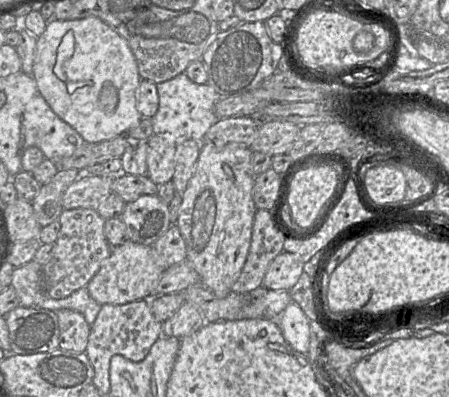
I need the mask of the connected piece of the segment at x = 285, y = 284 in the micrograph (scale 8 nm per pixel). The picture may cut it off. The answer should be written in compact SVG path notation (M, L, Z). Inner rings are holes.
M282 251L269 264L262 286L275 291L290 291L303 272L301 256Z

